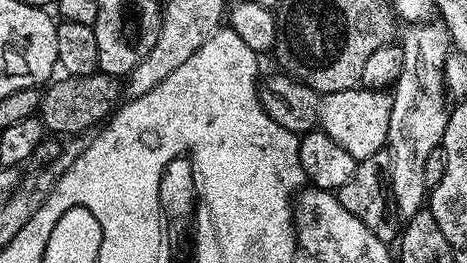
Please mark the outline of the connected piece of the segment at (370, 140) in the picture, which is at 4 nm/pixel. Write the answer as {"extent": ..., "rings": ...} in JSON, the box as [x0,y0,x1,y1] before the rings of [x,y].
{"extent":[317,86,391,161],"rings":[[[358,86],[344,92],[328,92],[322,97],[317,109],[317,120],[320,120],[322,131],[331,135],[340,146],[349,154],[355,156],[356,161],[367,160],[379,147],[386,145],[389,140],[391,127],[391,100],[388,93],[383,90],[372,90],[364,86]]]}

